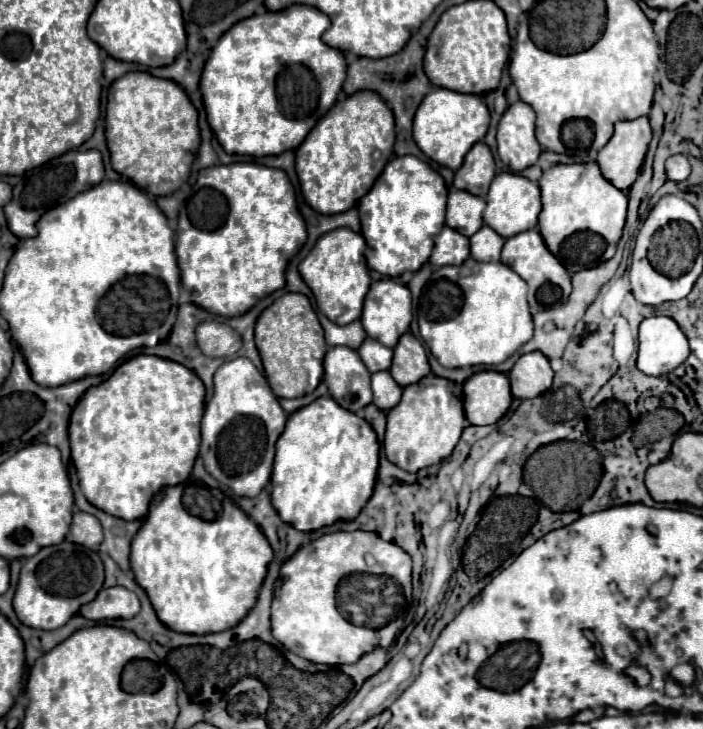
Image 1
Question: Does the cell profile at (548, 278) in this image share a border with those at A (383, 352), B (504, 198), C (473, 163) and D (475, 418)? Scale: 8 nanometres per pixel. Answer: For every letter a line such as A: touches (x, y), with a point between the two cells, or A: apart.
A: apart
B: touches (521, 232)
C: apart
D: apart

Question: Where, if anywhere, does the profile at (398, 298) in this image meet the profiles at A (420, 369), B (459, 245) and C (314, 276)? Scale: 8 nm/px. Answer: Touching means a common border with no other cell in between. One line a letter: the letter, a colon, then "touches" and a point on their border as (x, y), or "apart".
A: touches (398, 339)
B: apart
C: touches (363, 300)

